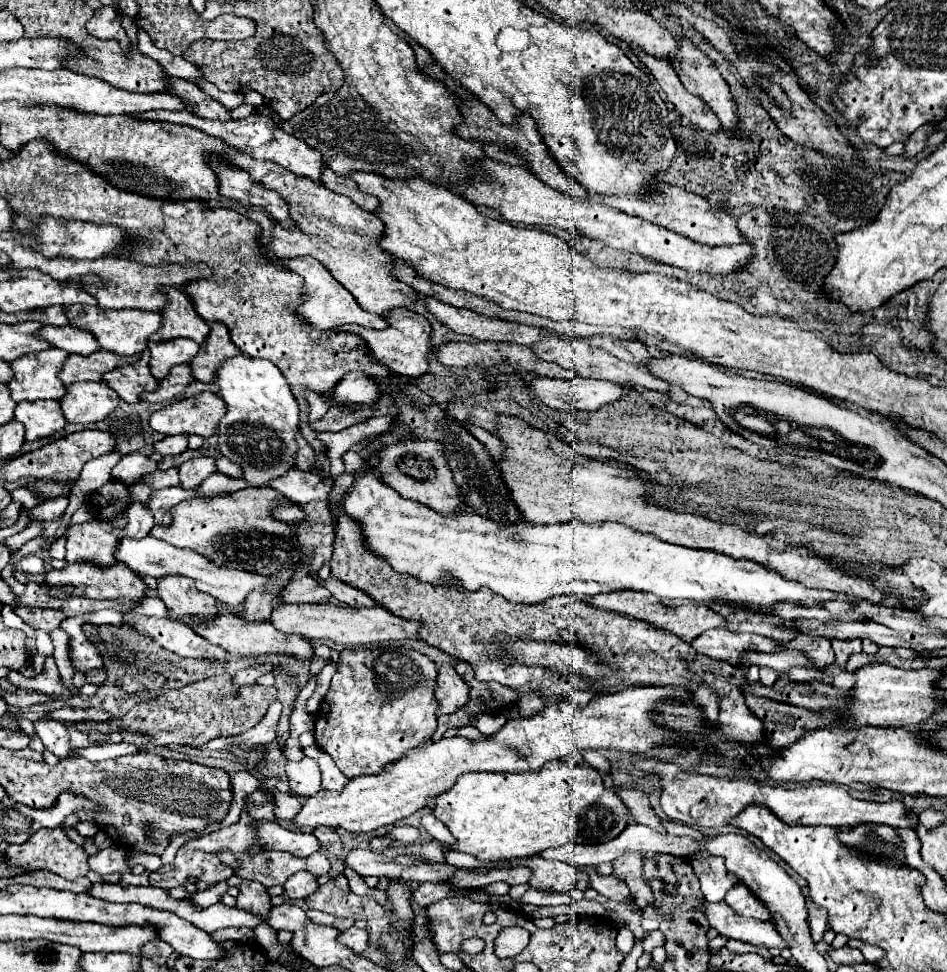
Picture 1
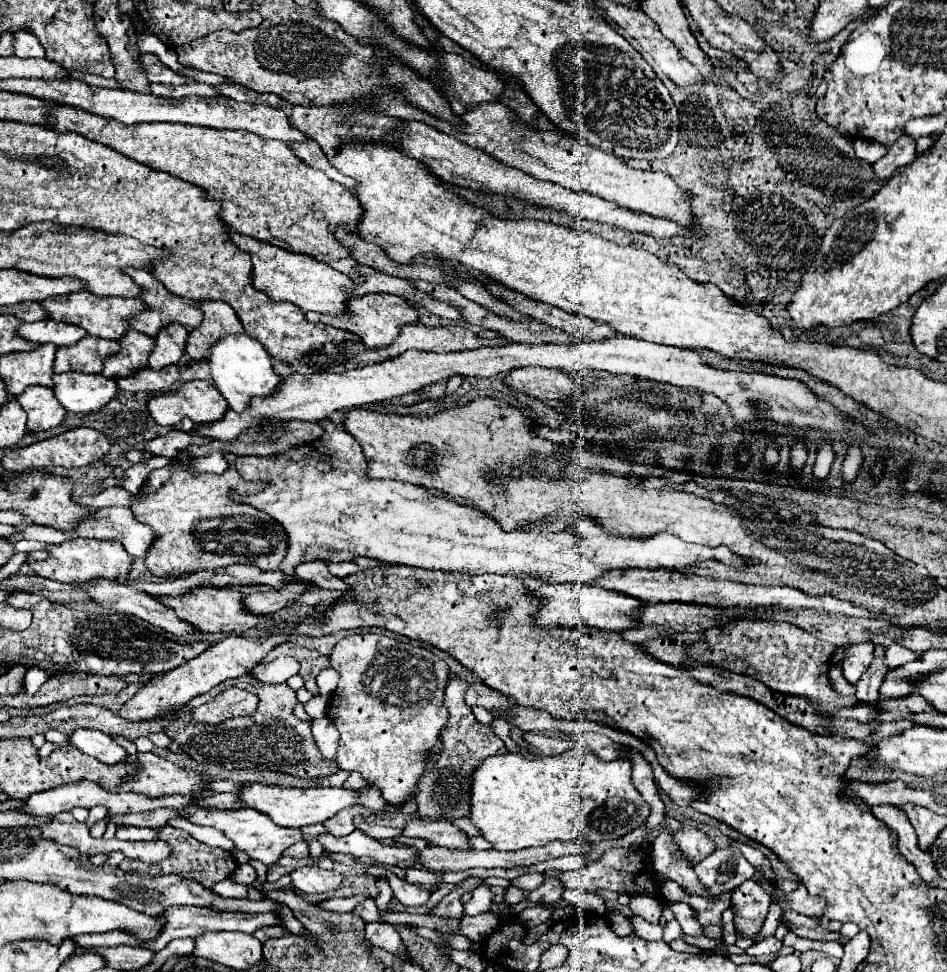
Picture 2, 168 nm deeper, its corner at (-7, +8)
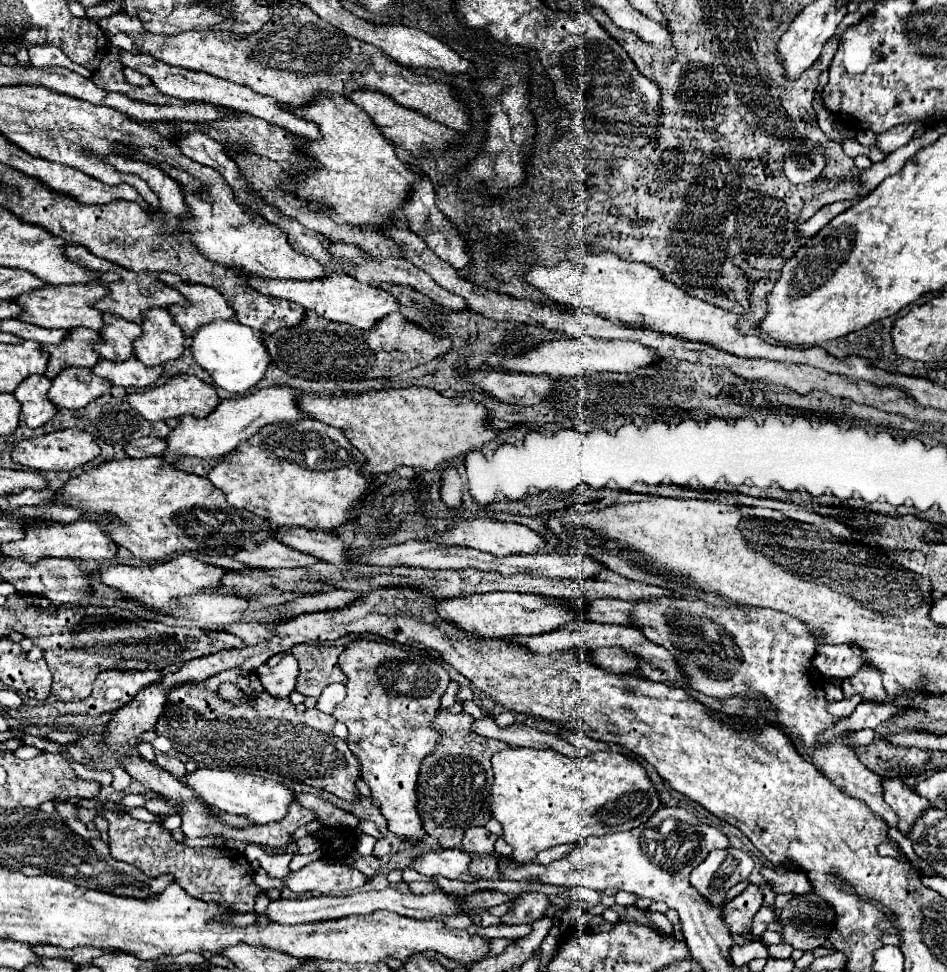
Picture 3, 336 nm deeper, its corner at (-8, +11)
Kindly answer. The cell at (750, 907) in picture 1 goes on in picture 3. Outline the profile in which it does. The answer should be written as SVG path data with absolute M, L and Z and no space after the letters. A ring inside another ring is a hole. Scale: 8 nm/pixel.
M748 884L748 888L736 896L734 900L724 904L724 920L730 924L732 934L742 934L742 936L752 936L752 920L756 912L762 908L762 892L756 884Z

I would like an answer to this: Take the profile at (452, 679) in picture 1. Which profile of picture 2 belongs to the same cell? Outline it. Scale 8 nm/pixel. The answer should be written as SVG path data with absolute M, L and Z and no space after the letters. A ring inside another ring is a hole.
M451 677L445 687L445 707L449 711L449 721L441 731L439 753L421 775L417 785L419 791L415 795L417 815L421 819L453 821L459 817L467 817L471 813L471 775L475 767L479 767L485 757L497 755L505 747L489 725L483 725L473 717L471 709L465 705L465 689L467 683L459 677Z

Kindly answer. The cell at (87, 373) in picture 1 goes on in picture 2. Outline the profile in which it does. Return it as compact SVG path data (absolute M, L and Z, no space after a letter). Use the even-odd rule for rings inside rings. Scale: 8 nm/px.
M87 335L75 345L57 347L53 371L55 373L65 373L65 371L101 373L105 357L119 353L119 349L121 349L119 341L109 341L109 339Z

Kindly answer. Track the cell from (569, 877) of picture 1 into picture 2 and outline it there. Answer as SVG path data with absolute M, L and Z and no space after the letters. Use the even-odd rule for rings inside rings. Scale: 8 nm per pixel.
M545 879L545 883L541 887L537 887L533 893L527 895L527 901L551 905L551 903L557 903L561 899L561 893L563 893L563 885L557 879Z

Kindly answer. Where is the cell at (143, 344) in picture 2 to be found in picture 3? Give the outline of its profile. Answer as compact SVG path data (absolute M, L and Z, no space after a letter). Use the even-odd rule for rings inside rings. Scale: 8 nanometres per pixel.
M104 314L104 332L100 332L102 342L94 344L96 352L110 362L124 362L134 356L134 340L142 336L142 328L120 316Z

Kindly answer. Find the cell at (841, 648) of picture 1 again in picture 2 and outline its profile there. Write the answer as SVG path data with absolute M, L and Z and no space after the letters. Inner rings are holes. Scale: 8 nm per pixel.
M859 643L859 645L849 645L845 647L845 663L843 663L843 677L851 683L857 685L861 675L867 671L867 667L873 663L873 643Z

